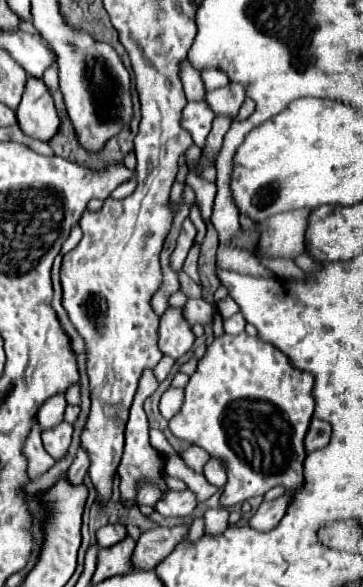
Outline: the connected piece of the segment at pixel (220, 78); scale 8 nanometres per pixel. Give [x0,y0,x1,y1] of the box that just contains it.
[202,70,228,86]

